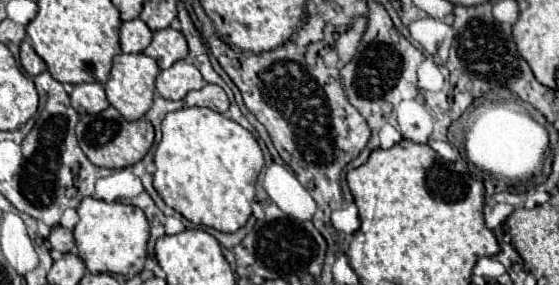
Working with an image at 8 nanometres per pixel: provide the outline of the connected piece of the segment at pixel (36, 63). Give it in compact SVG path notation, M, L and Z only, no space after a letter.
M23 39L23 43L21 43L21 65L29 75L39 75L47 69L45 61L33 51L33 47L27 39Z

